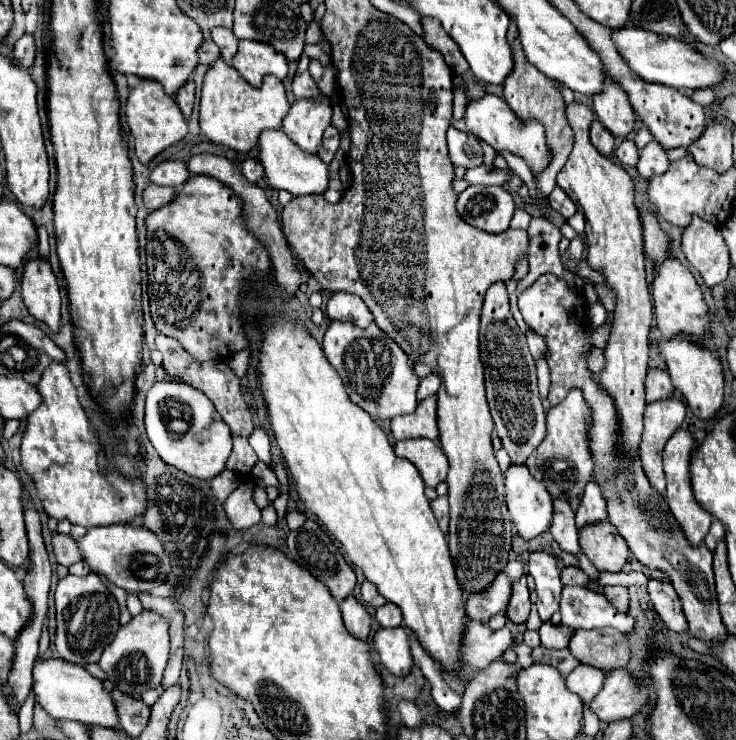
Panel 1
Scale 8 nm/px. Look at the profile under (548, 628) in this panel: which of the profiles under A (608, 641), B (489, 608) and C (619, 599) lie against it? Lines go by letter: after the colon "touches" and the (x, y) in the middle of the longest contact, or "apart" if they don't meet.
A: touches (569, 638)
B: apart
C: apart

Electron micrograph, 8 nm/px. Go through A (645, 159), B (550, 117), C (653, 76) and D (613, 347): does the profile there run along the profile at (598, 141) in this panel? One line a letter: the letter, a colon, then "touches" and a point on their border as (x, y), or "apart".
A: apart
B: apart
C: apart
D: touches (592, 144)

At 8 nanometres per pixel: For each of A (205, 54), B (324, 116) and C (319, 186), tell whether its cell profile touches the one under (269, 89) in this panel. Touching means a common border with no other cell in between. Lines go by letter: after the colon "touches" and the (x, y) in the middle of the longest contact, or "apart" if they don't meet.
A: touches (214, 60)
B: touches (283, 117)
C: touches (264, 130)

